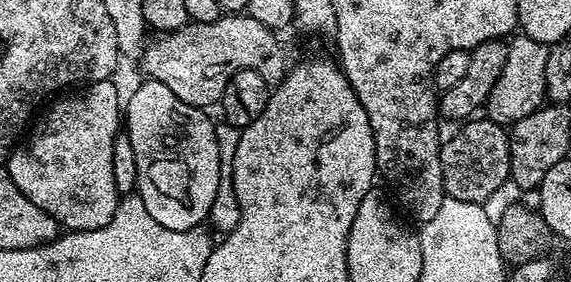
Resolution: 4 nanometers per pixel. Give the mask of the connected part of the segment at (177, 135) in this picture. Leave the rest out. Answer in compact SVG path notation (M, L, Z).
M148 78L142 81L123 104L123 128L131 142L131 150L135 150L135 192L140 196L143 206L147 206L147 214L151 214L159 226L167 226L167 230L192 232L201 226L197 224L206 223L216 191L219 190L220 156L216 130L205 117L204 111L195 110L190 104L175 98L175 94L171 94L163 82Z

